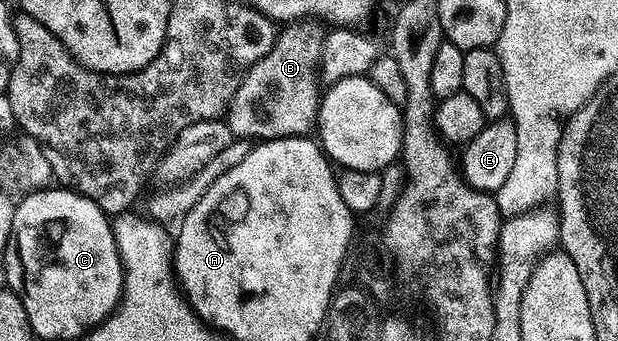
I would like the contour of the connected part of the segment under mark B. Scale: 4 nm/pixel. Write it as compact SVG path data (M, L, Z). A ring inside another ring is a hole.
M317 19L287 23L274 37L274 44L246 70L240 86L224 113L235 137L251 142L306 136L315 127L320 103L320 69L327 29Z

